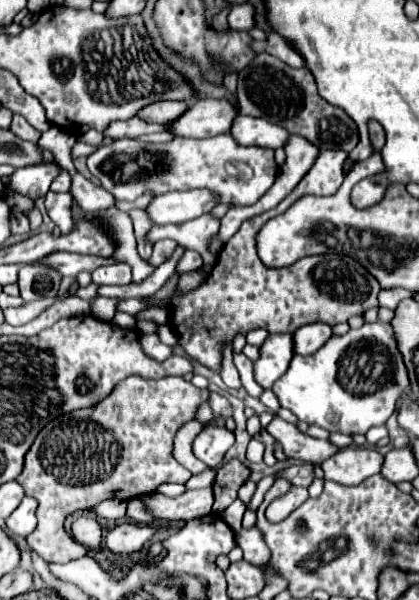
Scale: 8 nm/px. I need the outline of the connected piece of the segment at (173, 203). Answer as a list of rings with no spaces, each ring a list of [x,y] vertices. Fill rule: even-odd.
[[[174,191],[154,197],[146,207],[146,213],[152,225],[186,223],[206,215],[214,205],[216,203],[210,199],[210,191]]]

